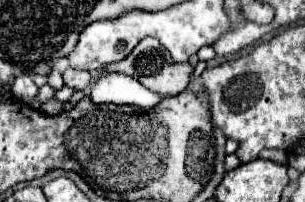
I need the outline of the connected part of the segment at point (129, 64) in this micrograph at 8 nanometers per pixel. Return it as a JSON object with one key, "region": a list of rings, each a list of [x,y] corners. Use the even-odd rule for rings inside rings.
{"region":[[[145,37],[125,59],[121,59],[119,63],[113,63],[113,65],[105,65],[97,73],[125,73],[125,75],[137,77],[137,81],[141,81],[141,85],[145,85],[147,89],[169,97],[169,95],[179,95],[189,85],[193,67],[189,63],[183,63],[183,65],[173,63],[169,51],[157,39]]]}

